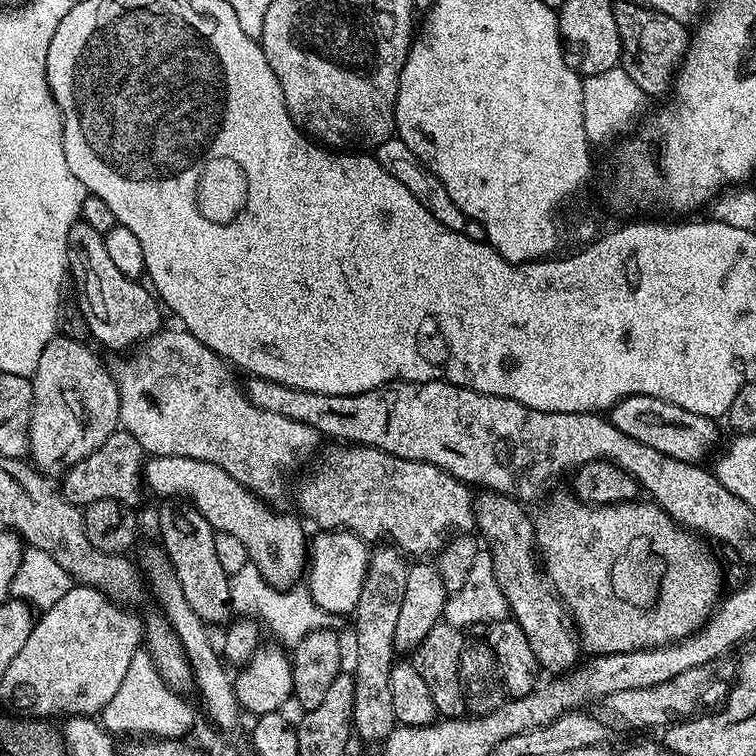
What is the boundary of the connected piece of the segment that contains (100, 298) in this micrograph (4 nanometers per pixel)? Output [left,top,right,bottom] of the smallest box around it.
[68,222,162,352]

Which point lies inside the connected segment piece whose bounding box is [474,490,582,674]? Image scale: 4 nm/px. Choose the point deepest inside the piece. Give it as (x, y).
(539, 614)

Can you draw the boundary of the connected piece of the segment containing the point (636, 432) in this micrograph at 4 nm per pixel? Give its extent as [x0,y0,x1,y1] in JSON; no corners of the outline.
[610,396,720,461]

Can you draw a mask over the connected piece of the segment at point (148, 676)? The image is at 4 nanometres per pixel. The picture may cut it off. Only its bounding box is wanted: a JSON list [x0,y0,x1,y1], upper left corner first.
[102,650,192,738]

